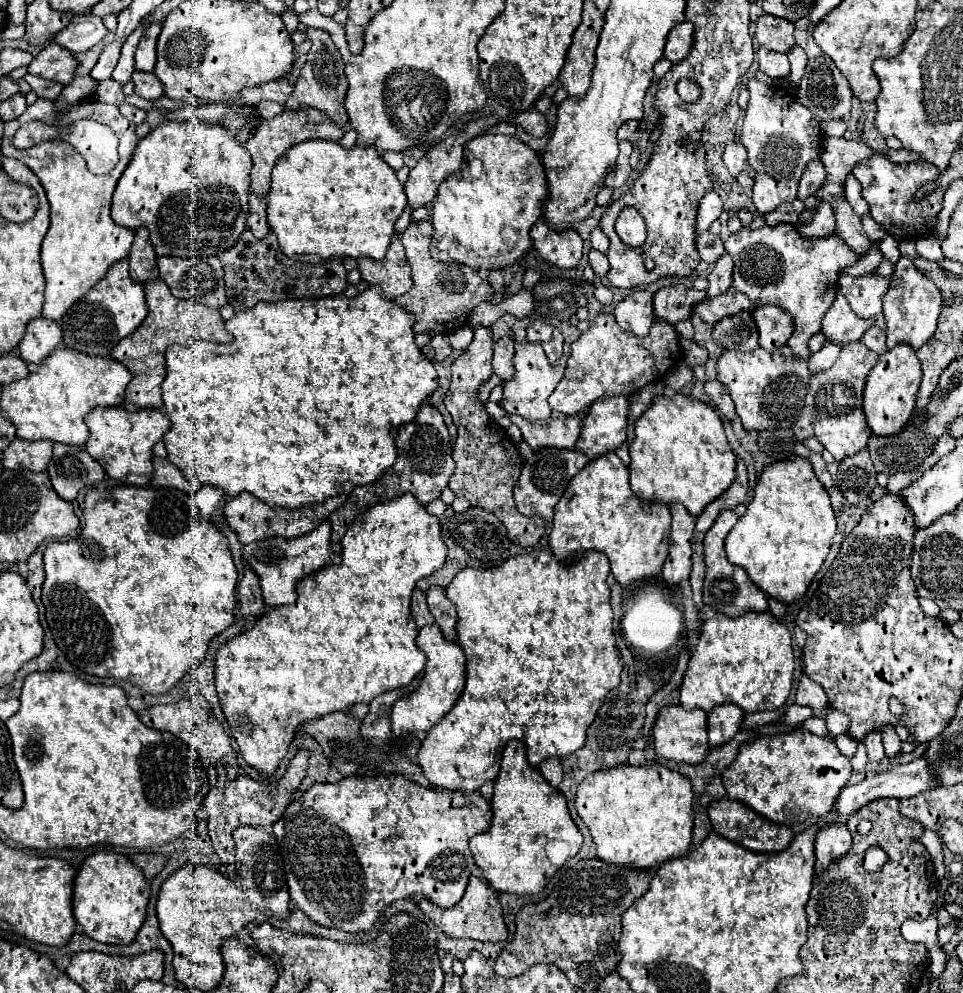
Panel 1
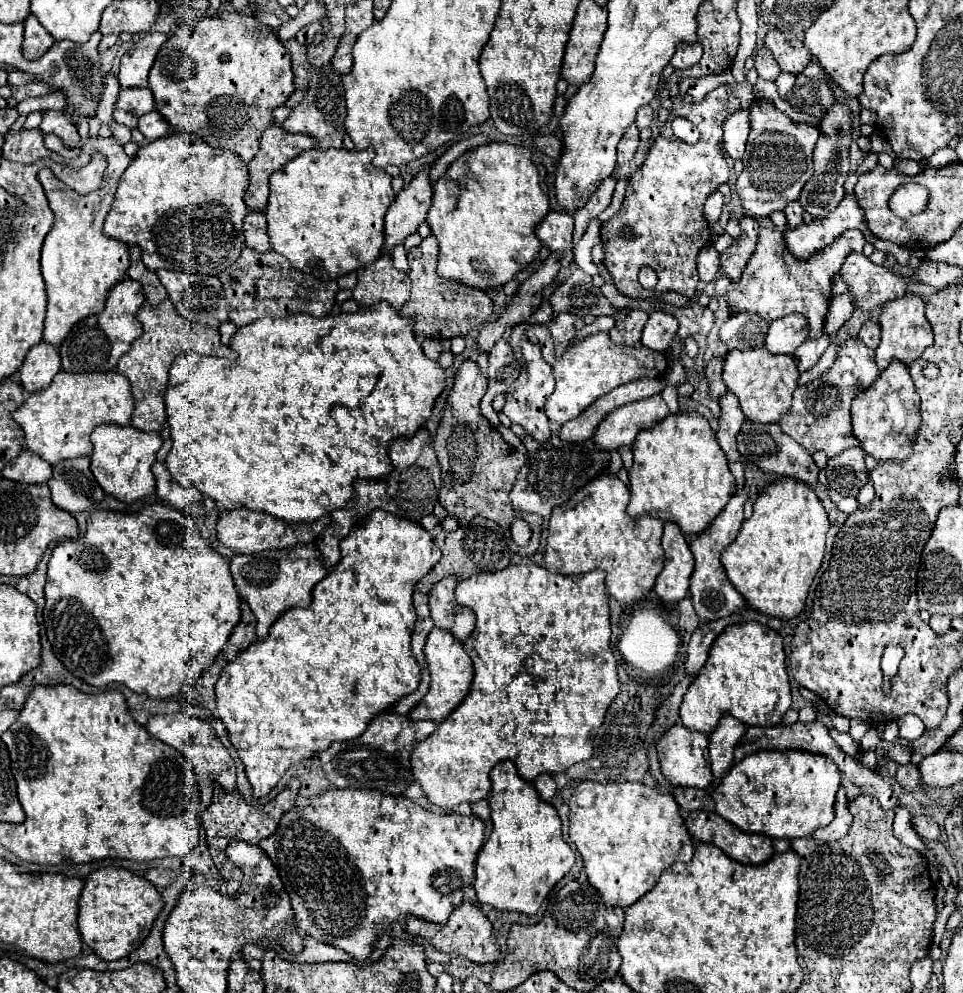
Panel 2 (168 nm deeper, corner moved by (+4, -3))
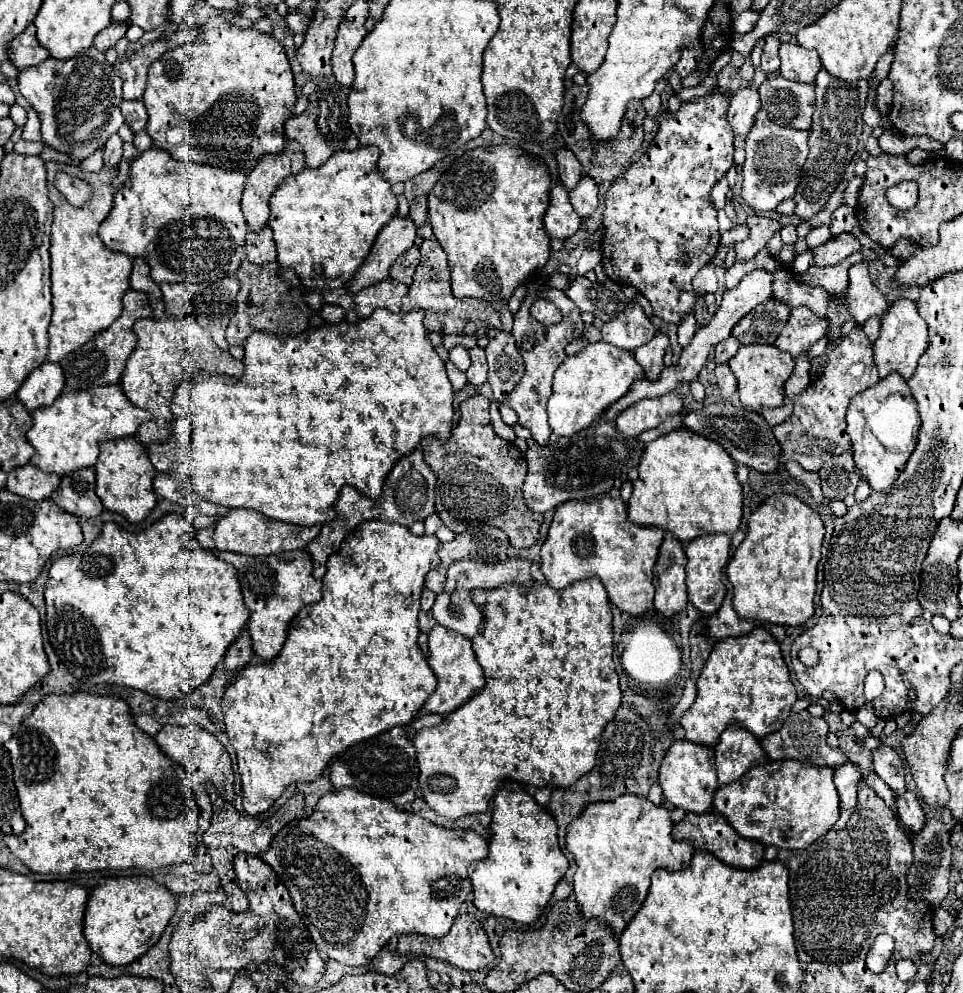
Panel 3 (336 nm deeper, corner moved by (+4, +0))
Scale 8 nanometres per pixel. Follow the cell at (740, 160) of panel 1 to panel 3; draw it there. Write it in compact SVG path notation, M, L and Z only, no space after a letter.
M744 88L730 98L728 108L728 124L738 138L746 138L750 128L754 126L754 116L760 110L760 96L756 88Z

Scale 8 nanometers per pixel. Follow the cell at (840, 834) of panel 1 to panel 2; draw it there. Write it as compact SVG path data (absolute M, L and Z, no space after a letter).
M840 787L836 793L836 817L834 817L834 821L822 829L816 829L814 837L820 841L838 841L848 833L850 823L852 823L852 815L848 811L846 791L844 791L844 787Z

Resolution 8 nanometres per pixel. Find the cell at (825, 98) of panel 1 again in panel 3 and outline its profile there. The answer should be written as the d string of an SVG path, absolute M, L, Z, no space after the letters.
M770 76L766 82L758 88L762 98L762 108L768 112L770 120L774 120L778 126L792 126L796 130L808 130L814 114L814 84L806 86L804 82L790 82L782 76Z

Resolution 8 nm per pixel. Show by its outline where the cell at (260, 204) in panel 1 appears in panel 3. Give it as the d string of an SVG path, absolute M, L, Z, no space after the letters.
M264 226L254 234L252 230L246 234L246 258L254 264L264 264L276 260L276 248L270 226Z

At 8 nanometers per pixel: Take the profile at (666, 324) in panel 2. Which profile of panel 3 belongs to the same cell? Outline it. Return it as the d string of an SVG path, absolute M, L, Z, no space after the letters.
M658 330L658 334L654 334L654 338L650 342L646 342L646 346L640 346L638 350L634 350L634 358L644 366L646 370L646 378L656 380L664 368L662 360L664 360L664 350L668 346L668 334L664 330Z

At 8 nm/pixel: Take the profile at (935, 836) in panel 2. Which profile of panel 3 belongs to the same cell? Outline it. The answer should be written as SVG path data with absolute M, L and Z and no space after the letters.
M906 792L904 796L896 798L896 806L898 806L898 816L900 820L912 830L918 832L924 826L924 812L922 806L918 802L918 798L912 792Z

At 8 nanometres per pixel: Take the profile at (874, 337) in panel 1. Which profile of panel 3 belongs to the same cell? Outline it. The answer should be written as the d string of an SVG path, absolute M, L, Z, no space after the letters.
M868 318L868 320L864 322L862 330L864 330L864 334L868 336L868 340L874 342L874 340L878 338L878 332L880 332L880 318Z

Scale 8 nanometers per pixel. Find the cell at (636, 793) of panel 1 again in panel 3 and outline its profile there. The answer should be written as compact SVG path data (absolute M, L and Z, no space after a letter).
M620 794L610 802L594 802L594 806L586 806L586 810L570 822L566 850L574 856L578 866L574 874L574 898L586 918L600 918L608 922L616 934L620 934L630 918L640 910L650 888L652 872L658 868L682 870L690 864L694 848L686 840L674 840L672 826L674 822L670 810L664 804L656 806L648 798L638 798L636 794Z

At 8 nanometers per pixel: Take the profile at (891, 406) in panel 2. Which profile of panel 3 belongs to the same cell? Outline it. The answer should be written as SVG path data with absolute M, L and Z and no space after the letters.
M890 374L872 388L858 392L848 406L846 420L846 432L852 440L852 454L860 474L870 482L872 490L886 490L900 476L914 452L922 424L918 404L914 402L906 380L900 374Z

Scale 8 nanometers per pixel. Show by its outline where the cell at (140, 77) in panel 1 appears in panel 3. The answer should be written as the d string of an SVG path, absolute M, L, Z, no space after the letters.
M122 100L120 110L122 110L122 116L124 116L126 124L134 132L140 132L140 130L146 128L148 114L146 114L146 104L142 100L138 100L138 102L126 102L126 100Z

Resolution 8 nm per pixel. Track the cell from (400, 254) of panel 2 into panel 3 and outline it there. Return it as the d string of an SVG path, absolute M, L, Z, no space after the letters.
M413 246L396 260L396 264L390 270L390 278L410 284L413 281L413 275L416 270L416 264L420 262L420 250L418 247Z

